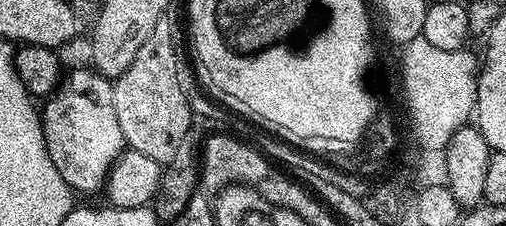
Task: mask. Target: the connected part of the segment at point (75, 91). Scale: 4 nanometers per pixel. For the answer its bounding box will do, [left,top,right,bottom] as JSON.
[41,66,124,193]

